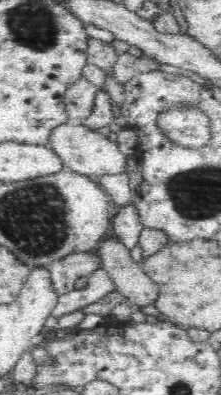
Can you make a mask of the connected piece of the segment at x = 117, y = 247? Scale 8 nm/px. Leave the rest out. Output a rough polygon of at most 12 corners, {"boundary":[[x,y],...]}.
{"boundary":[[120,237],[95,252],[133,309],[152,304],[158,288]]}

